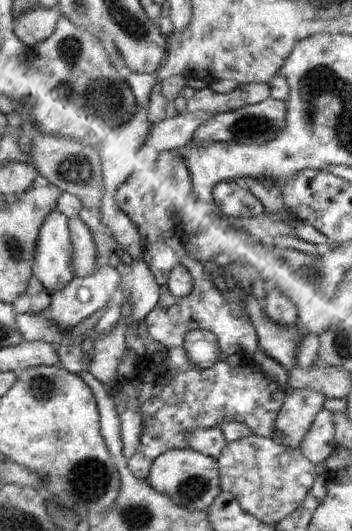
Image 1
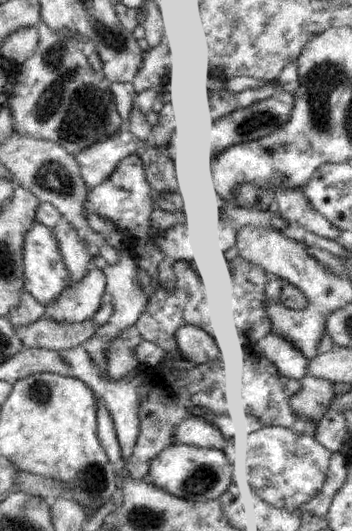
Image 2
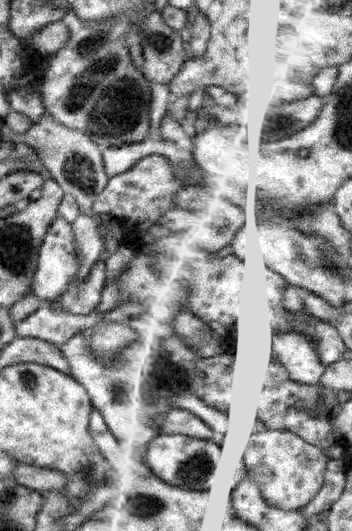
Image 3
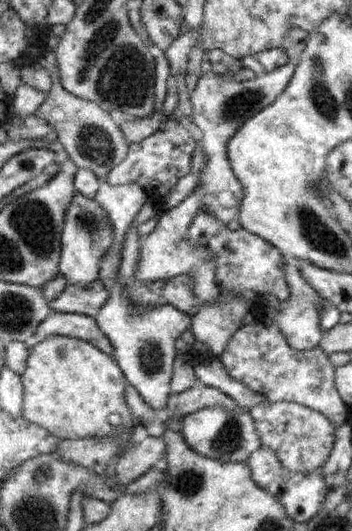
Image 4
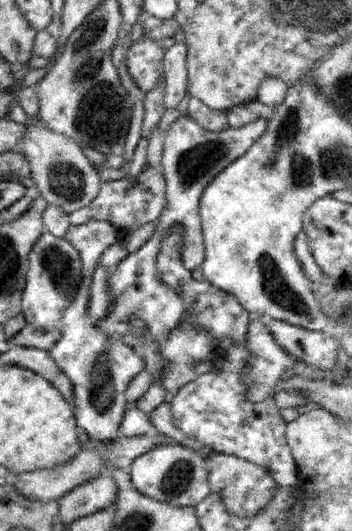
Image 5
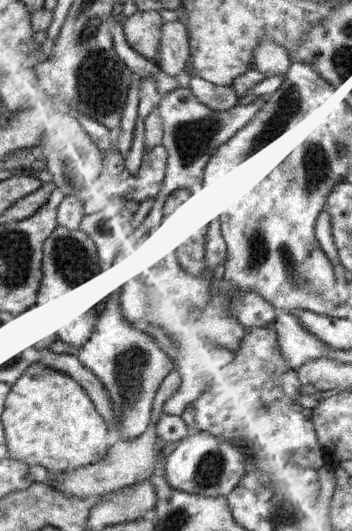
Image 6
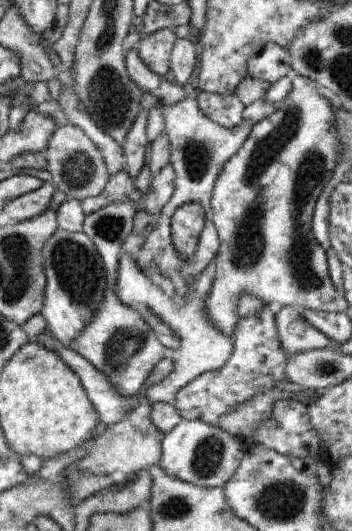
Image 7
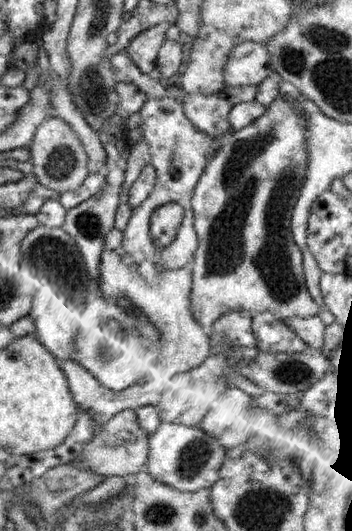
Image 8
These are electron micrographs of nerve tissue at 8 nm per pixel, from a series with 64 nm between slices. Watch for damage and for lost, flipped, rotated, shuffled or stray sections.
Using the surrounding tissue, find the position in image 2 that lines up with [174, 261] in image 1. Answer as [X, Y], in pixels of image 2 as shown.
[160, 260]

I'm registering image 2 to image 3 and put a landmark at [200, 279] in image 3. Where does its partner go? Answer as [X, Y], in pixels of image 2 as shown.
[189, 288]

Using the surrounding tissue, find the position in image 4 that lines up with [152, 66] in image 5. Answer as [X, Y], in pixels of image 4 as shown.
[171, 22]

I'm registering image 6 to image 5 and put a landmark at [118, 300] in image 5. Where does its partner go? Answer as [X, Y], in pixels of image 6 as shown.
[146, 301]

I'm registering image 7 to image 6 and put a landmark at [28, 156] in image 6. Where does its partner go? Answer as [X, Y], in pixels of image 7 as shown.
[28, 155]

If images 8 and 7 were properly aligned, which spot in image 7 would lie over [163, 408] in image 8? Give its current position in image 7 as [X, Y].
[179, 403]

